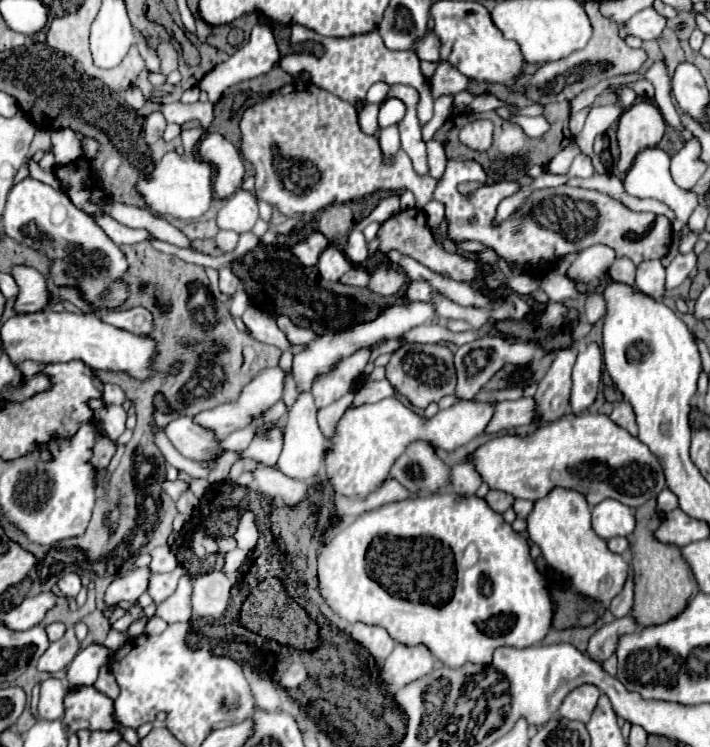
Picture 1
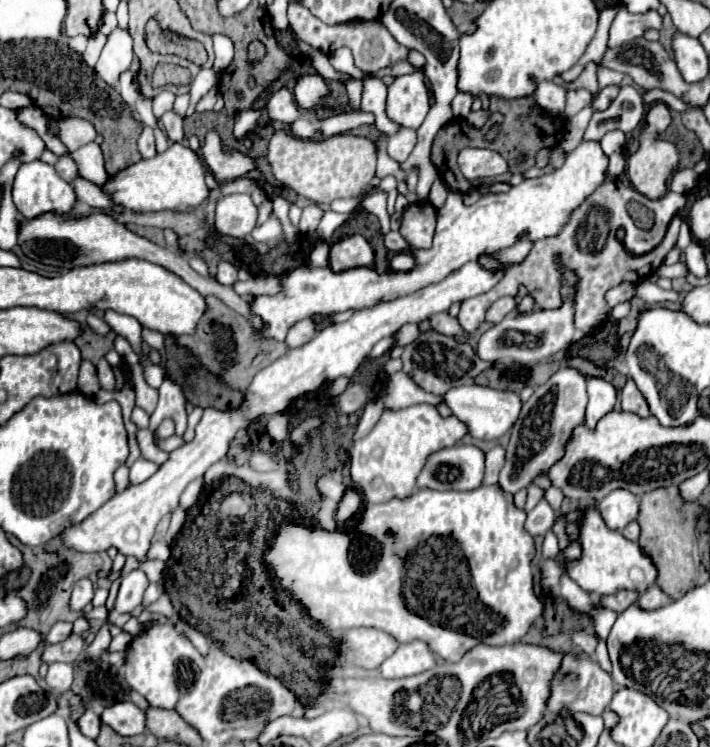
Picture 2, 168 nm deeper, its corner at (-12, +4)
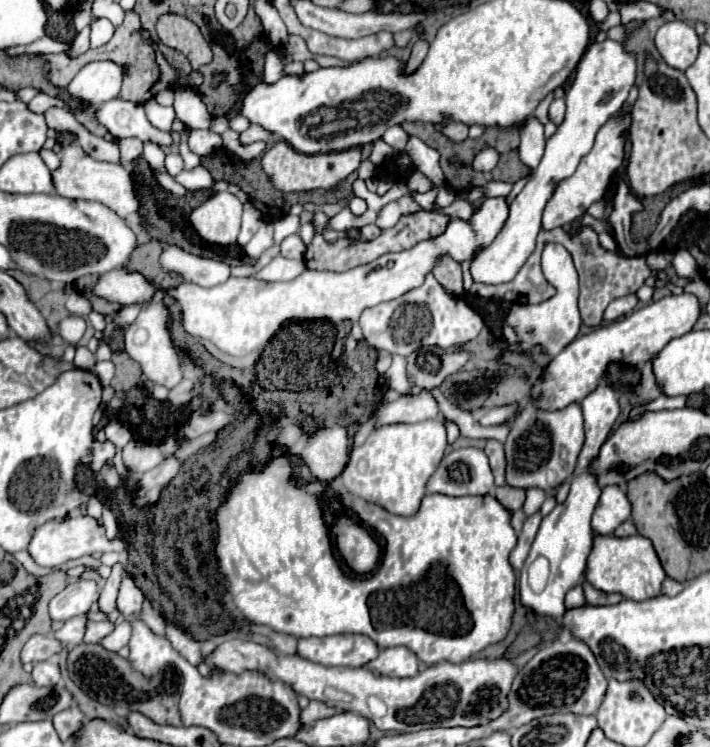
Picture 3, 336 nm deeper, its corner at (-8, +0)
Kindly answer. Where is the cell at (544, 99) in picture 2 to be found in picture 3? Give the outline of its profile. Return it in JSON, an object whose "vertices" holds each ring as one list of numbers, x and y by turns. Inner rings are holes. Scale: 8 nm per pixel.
{"vertices":[[556,98,556,100,552,100,552,104,550,104,550,120,552,120,556,126,564,120,564,108,566,108,564,98]]}

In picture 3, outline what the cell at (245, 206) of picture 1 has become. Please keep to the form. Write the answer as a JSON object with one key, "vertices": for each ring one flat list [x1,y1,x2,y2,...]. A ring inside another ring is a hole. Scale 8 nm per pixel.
{"vertices":[[216,192,190,212,190,222,204,242,216,246,236,244,242,202,230,192]]}

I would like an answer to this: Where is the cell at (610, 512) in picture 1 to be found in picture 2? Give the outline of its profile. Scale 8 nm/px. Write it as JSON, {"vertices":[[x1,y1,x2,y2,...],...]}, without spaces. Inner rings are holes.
{"vertices":[[614,490,598,502,598,510,610,530,624,530,626,524,638,518,638,496,628,490]]}

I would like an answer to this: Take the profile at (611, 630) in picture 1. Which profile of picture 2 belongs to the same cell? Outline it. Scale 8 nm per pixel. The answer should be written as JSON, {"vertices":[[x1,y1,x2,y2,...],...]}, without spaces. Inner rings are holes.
{"vertices":[[654,584,654,586,650,586,650,588,640,596,638,606,640,606,642,610,658,610,658,608,666,606,668,602,670,602,670,598]]}

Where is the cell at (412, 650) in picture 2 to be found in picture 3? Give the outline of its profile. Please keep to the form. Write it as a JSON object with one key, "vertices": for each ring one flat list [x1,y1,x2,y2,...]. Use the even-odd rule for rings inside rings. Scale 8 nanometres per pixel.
{"vertices":[[394,646,380,650,378,658,368,662,366,668,376,670,382,676,408,678,418,672,418,658,406,646]]}

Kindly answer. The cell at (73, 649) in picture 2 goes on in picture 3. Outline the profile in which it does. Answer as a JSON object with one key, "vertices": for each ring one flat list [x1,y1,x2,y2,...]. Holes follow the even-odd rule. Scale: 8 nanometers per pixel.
{"vertices":[[32,636,24,648,22,648,22,654,20,654,20,660,22,662,42,662,42,660,52,660,58,652,62,650,60,642,56,642,54,638,50,636]]}

